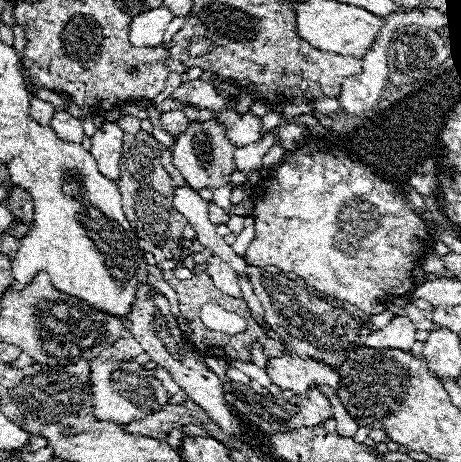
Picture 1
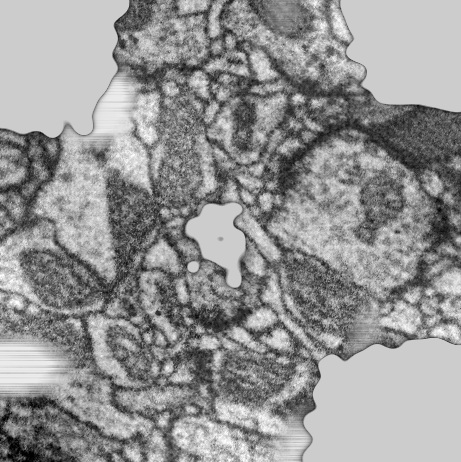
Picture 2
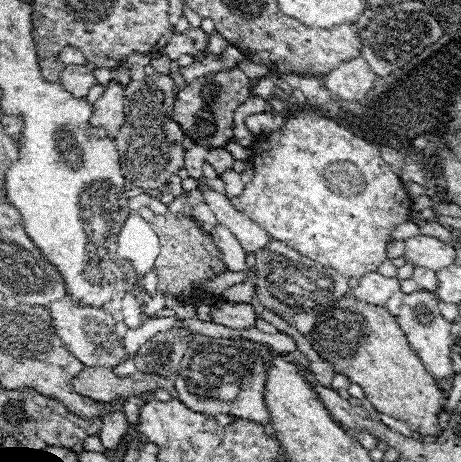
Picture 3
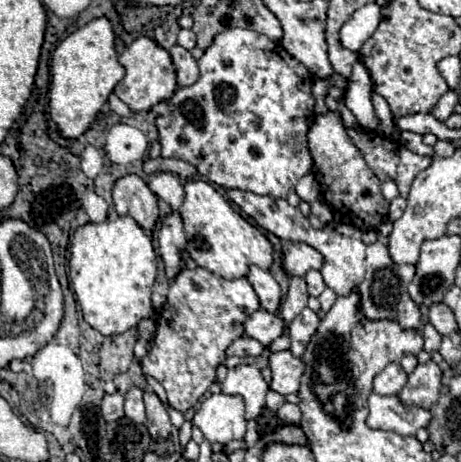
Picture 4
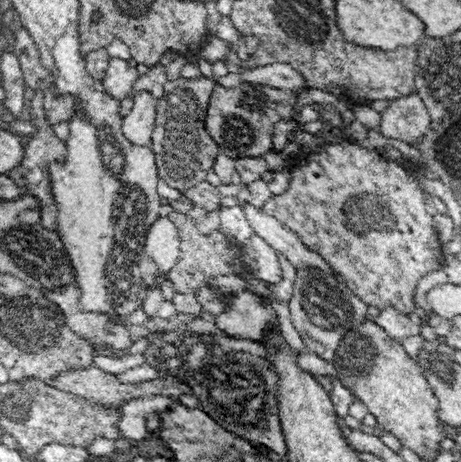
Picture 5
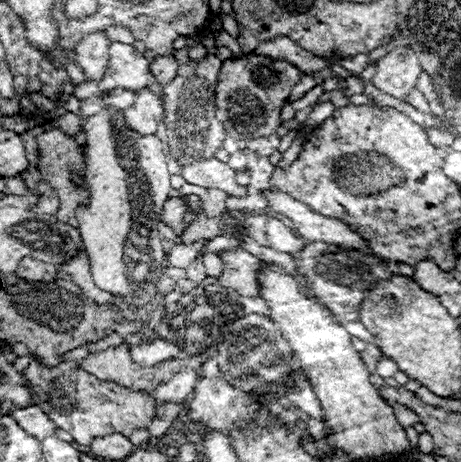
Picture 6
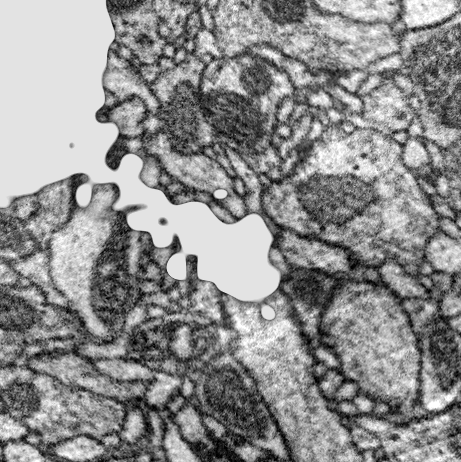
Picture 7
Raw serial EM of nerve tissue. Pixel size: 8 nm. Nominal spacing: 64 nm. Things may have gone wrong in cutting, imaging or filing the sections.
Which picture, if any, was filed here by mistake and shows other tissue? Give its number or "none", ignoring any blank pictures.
4

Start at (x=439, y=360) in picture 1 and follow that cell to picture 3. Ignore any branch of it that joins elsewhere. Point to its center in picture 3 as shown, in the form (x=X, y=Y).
(x=431, y=337)

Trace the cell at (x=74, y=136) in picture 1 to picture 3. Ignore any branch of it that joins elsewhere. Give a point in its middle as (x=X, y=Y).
(x=76, y=79)

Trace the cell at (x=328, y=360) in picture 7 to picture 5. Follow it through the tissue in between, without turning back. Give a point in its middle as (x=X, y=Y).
(x=311, y=363)

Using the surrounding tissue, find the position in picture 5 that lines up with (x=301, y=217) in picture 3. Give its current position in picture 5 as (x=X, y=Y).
(x=332, y=235)

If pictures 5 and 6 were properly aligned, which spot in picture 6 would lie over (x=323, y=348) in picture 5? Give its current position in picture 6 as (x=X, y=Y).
(x=344, y=306)

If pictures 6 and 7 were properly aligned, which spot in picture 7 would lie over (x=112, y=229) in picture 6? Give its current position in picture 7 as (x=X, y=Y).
(x=86, y=236)

